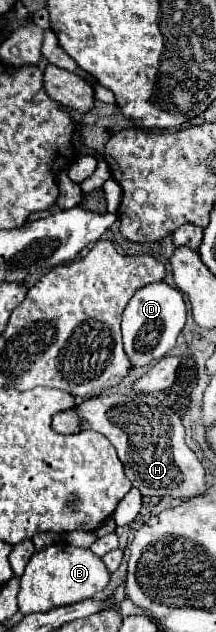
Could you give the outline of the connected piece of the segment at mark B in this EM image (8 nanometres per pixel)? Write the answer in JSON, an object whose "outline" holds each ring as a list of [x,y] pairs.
{"outline":[[[51,544],[43,552],[35,552],[25,566],[19,590],[19,612],[47,612],[51,608],[69,606],[91,598],[95,592],[103,590],[109,582],[109,572],[99,556],[91,550],[75,548],[69,544]]]}

